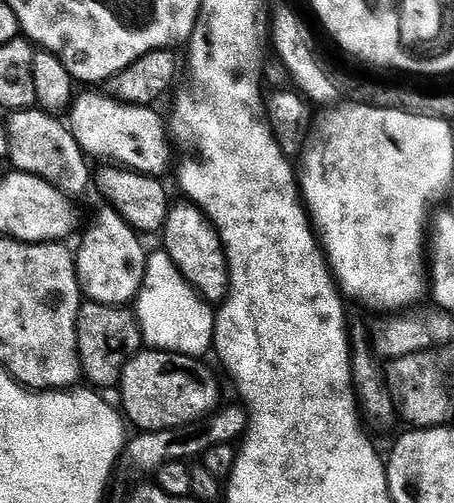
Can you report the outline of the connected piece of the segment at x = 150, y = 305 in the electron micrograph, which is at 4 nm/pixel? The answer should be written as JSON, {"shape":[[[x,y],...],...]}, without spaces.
{"shape":[[[165,252],[151,253],[147,257],[144,284],[136,299],[136,317],[142,329],[142,341],[149,349],[202,356],[214,345],[216,314],[211,303],[191,286]]]}

